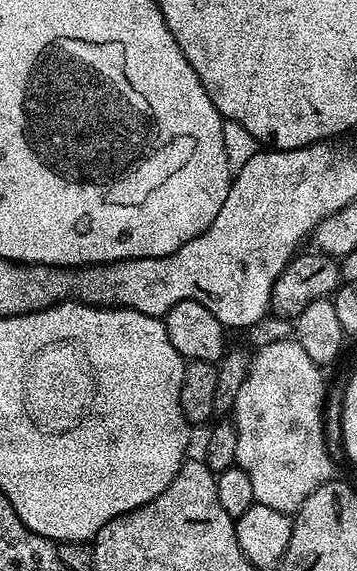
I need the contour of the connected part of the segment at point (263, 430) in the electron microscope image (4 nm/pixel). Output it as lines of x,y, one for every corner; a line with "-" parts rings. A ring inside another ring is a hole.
290,340
285,344
259,346
253,351
252,357
249,359
247,374
244,376
240,390
236,392
232,409
232,421
236,428
236,456
234,461
241,470
248,472
248,476
252,479
252,492
255,496
278,494
282,490
284,497
295,498
301,503
304,500
308,500
308,496
312,492
316,492
316,488
320,488
325,482
329,482
335,477
334,462
330,459
329,448
326,447
326,430
322,427
322,405
326,402
326,382
322,379
322,374
323,371
312,360
312,356
308,356
308,352
304,352
304,348
300,348
297,340

